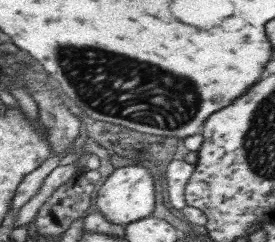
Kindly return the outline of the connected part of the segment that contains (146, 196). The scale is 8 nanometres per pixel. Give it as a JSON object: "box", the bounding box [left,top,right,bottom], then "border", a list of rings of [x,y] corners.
{"box":[96,164,155,225],"border":[[[138,164],[118,167],[100,187],[96,206],[113,224],[130,225],[132,222],[152,216],[155,212],[155,184],[151,172]]]}

